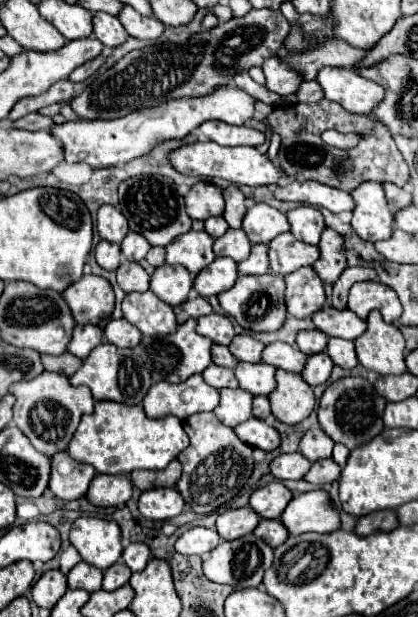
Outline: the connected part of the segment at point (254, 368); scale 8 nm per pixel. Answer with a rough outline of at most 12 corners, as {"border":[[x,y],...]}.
{"border":[[239,363],[239,387],[253,395],[275,389],[275,367]]}

